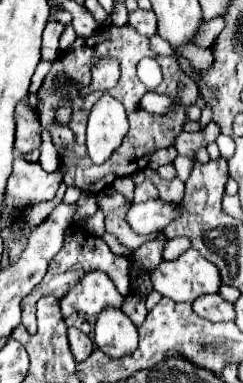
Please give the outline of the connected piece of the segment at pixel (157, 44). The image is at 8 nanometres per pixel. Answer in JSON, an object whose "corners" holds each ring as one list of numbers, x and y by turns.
{"corners":[[154,34,150,38,150,43,155,52,159,55,169,56,171,54,174,54,174,51,171,48,171,46,169,52,169,44,164,39,162,39,158,34]]}

